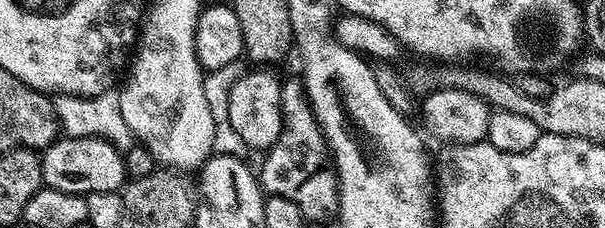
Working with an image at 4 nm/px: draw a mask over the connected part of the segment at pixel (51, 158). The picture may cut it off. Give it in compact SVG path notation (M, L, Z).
M60 136L42 150L43 184L48 189L89 194L93 191L119 191L128 180L125 157L104 137Z

